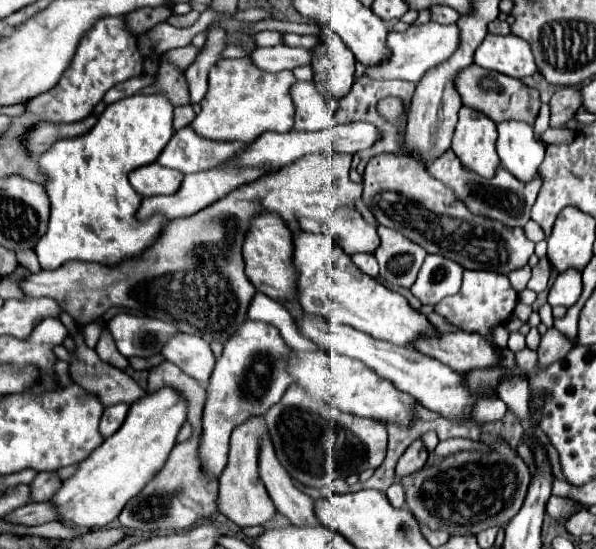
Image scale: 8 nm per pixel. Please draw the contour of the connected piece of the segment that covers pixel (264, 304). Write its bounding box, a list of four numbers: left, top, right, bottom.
[247,293,319,351]

